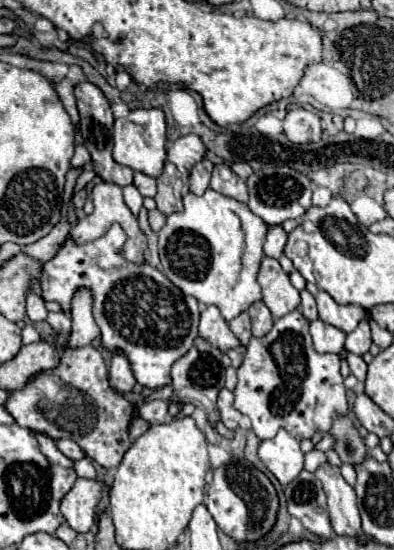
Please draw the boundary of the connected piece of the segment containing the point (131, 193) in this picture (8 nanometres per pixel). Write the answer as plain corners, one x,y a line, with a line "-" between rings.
128,185
128,187
124,189
124,201
128,203
128,207
130,207
134,213
138,213
138,211
140,211
140,205
142,205
142,195
138,193
138,189
136,189
134,185

